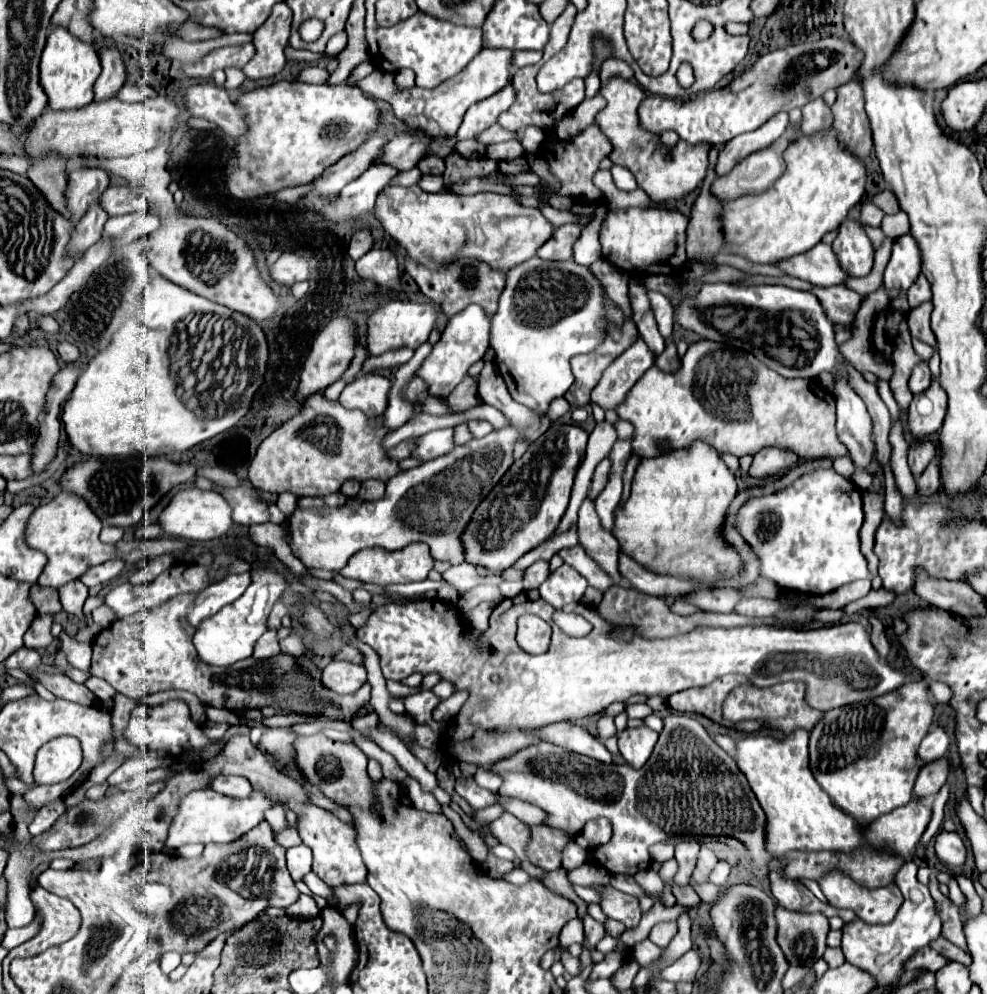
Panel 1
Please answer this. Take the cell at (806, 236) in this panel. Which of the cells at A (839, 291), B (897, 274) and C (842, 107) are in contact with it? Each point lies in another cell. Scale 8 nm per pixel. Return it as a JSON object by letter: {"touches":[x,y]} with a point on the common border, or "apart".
{"A":"apart","B":"apart","C":{"touches":[845,147]}}

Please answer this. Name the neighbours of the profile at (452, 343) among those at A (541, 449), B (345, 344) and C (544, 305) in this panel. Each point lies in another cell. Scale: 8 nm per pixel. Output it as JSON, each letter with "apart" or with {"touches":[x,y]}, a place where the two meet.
{"A":"apart","B":"apart","C":{"touches":[490,331]}}

